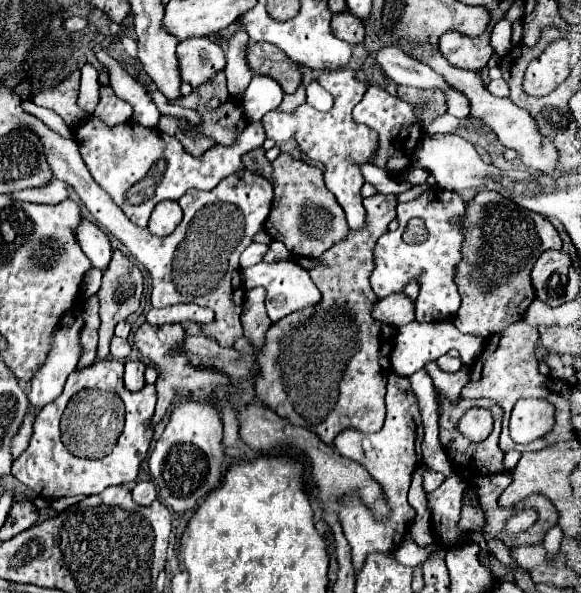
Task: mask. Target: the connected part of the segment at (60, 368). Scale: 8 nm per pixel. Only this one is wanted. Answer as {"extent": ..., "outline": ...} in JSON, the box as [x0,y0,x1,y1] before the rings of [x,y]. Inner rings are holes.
{"extent":[28,313,84,411],"outline":[[[68,313],[66,317],[62,317],[60,325],[54,329],[52,351],[48,353],[42,369],[38,369],[36,375],[34,375],[34,379],[30,381],[28,399],[30,399],[30,405],[36,405],[36,411],[40,411],[44,405],[52,403],[62,393],[66,377],[72,371],[76,371],[76,363],[78,363],[78,357],[80,357],[80,329],[82,329],[82,325],[84,325],[84,321],[80,319],[80,315]]]}

